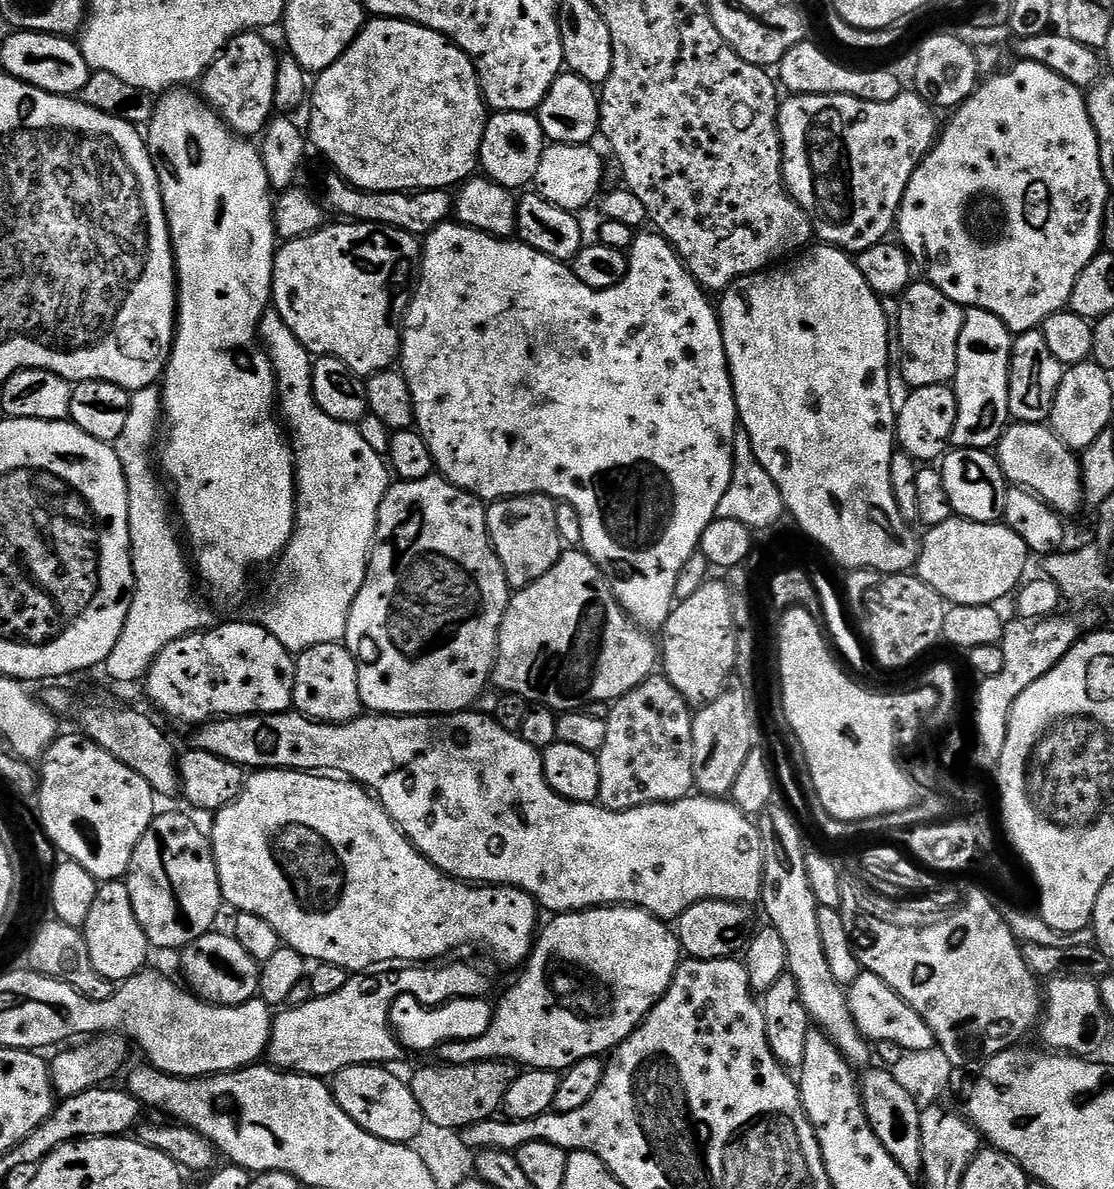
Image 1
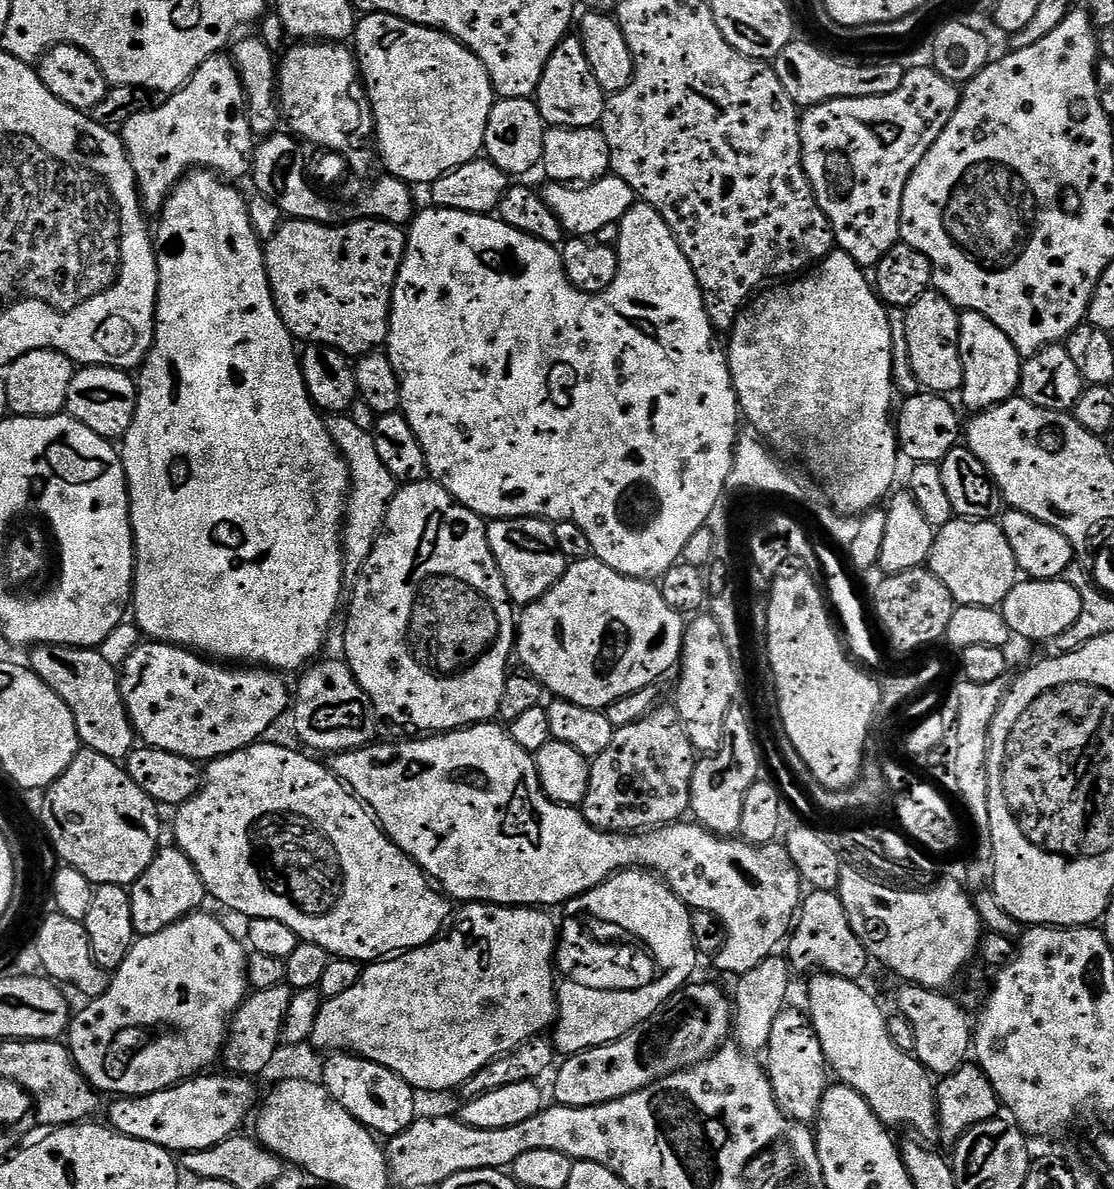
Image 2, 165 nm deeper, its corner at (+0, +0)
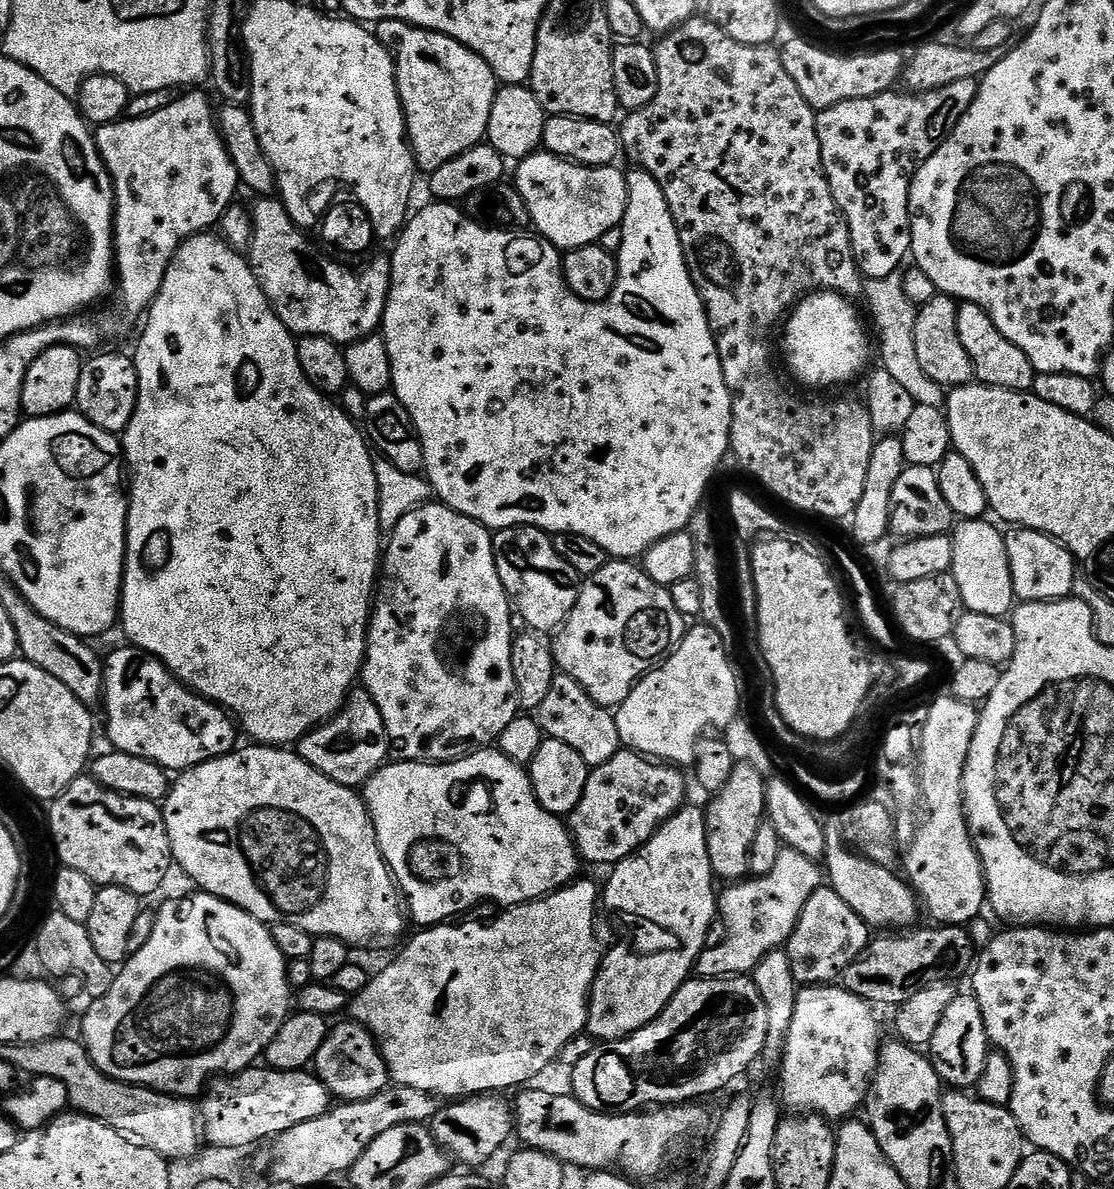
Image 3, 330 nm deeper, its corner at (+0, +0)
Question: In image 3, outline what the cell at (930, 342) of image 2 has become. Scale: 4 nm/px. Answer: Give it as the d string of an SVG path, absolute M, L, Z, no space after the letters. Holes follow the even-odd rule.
M937 294L917 307L917 322L914 323L915 353L919 365L927 377L945 390L961 388L976 380L974 362L970 362L970 354L966 354L966 346L962 346L962 338L958 335L959 309L960 304L951 296Z

